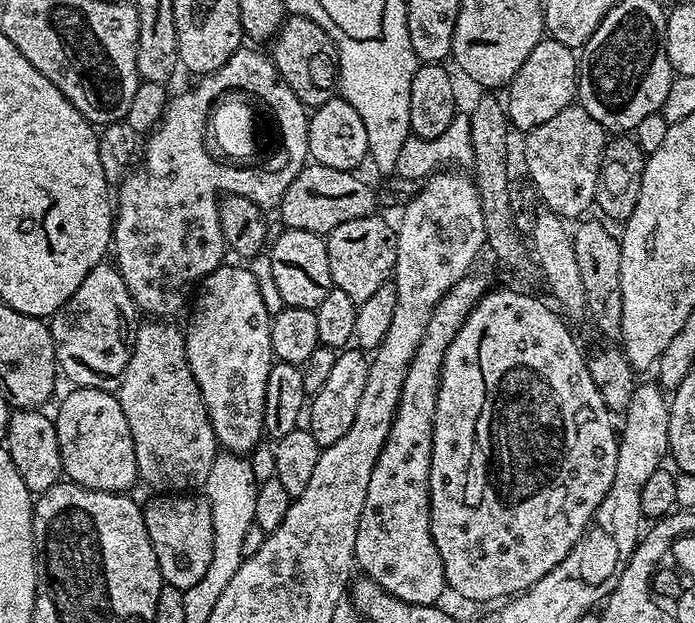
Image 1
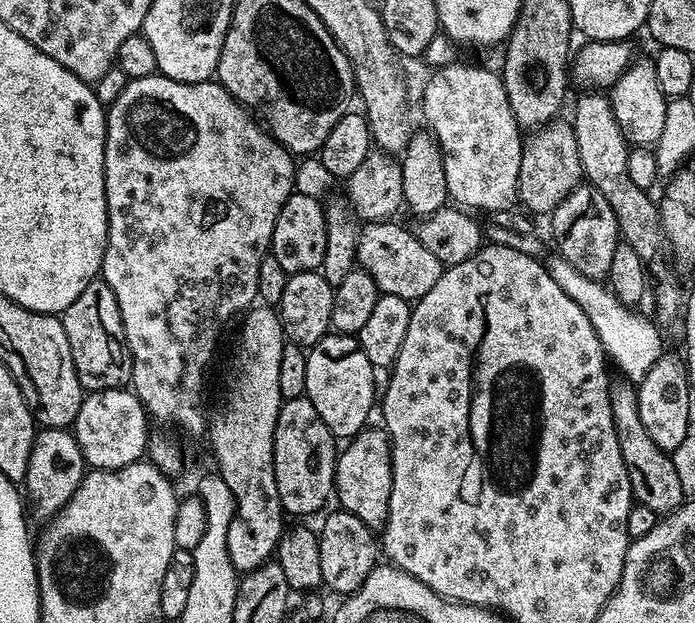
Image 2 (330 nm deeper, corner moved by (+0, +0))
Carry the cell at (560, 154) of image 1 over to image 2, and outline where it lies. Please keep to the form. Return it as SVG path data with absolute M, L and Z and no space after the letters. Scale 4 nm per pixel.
M557 118L529 136L532 137L529 140L527 137L524 144L518 170L518 200L529 208L524 207L529 213L544 211L544 214L551 214L582 180L576 130L567 119Z

